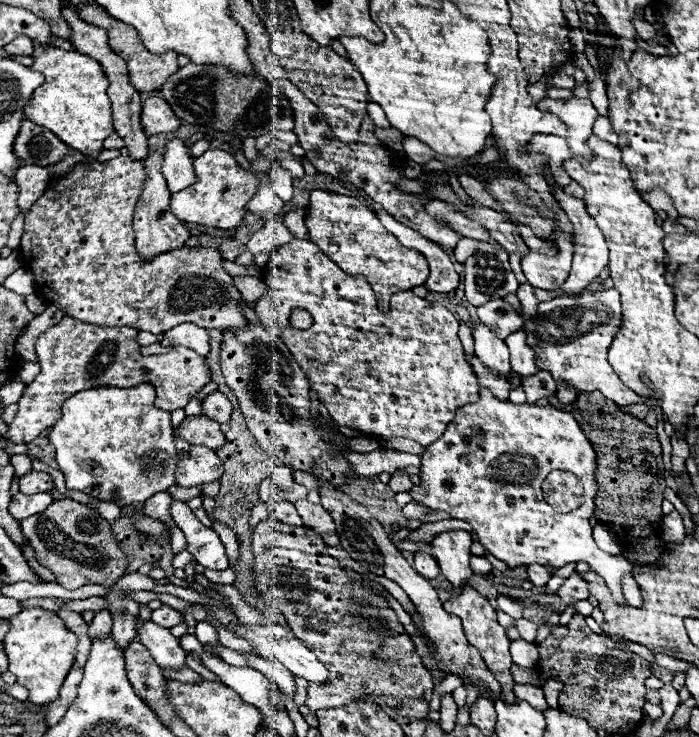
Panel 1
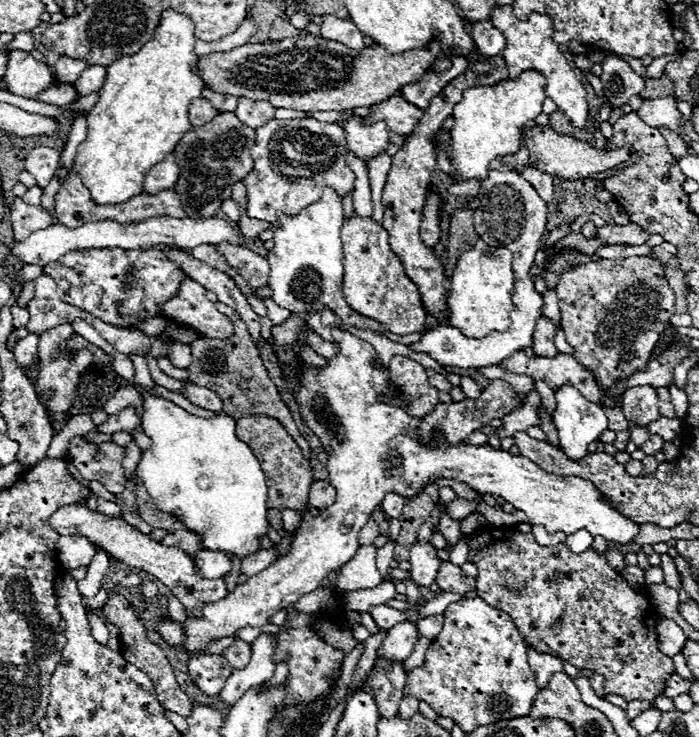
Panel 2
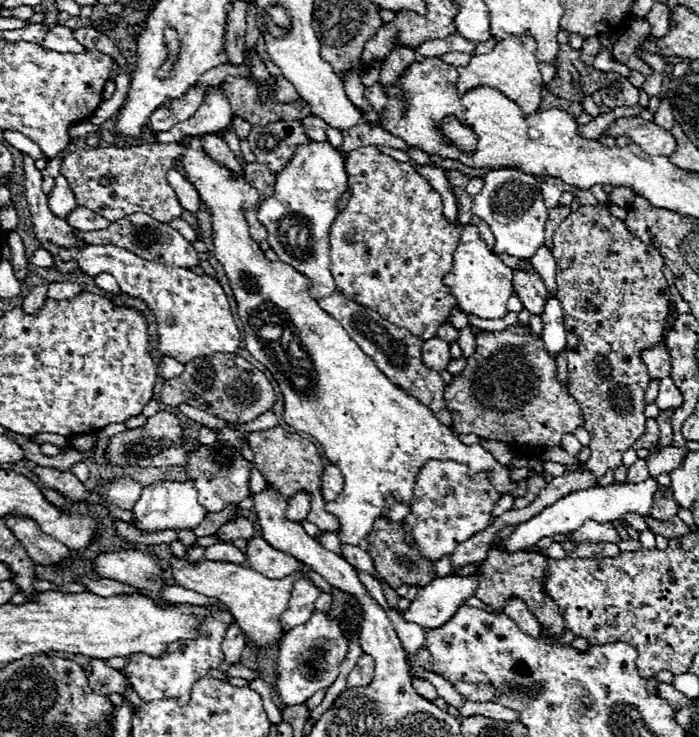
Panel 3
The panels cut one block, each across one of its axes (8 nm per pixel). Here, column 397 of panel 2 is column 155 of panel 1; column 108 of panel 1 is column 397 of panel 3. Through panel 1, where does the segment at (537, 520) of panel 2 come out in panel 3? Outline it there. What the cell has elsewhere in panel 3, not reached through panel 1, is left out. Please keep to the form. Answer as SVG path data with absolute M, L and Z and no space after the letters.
M184 138L182 144L188 146L182 158L182 168L188 176L188 180L198 190L202 202L212 212L212 240L214 240L214 254L218 262L224 266L224 272L230 280L236 304L238 304L238 316L244 328L244 340L248 352L262 362L272 376L276 378L282 394L284 394L284 422L296 430L302 430L318 440L318 444L324 450L324 456L332 466L336 466L344 476L344 488L338 494L336 500L326 502L326 512L334 514L340 522L338 532L322 532L316 536L316 542L324 546L326 550L332 550L334 554L342 554L342 544L360 546L366 536L372 532L372 524L376 518L384 514L384 498L394 496L398 502L410 506L412 504L412 492L418 472L428 460L454 460L454 462L466 462L470 468L470 476L474 478L480 472L488 472L488 478L498 494L514 494L516 498L522 498L528 492L528 482L510 480L510 468L500 464L488 450L484 450L480 444L462 444L458 434L440 424L436 416L430 412L428 406L424 406L414 396L406 394L402 388L394 386L368 358L360 346L348 336L348 332L336 322L330 314L326 314L314 298L310 298L310 280L304 278L304 274L292 270L292 266L276 260L268 260L264 252L260 250L258 242L254 242L248 234L248 222L244 218L244 210L248 206L254 206L260 198L258 190L246 184L244 178L232 180L232 172L224 170L220 164L210 162L210 158L204 154L200 146L200 138Z

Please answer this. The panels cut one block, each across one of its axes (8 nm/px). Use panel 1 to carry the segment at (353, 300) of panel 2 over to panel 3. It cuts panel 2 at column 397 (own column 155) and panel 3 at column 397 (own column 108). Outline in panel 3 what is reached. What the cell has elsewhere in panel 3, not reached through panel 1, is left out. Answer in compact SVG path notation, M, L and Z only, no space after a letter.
M362 146L348 152L346 166L352 198L330 228L330 268L338 290L354 302L376 310L384 320L410 330L414 336L428 340L436 336L440 324L456 304L442 282L452 268L452 256L460 242L460 232L446 222L442 200L436 190L410 164L382 154L376 146Z

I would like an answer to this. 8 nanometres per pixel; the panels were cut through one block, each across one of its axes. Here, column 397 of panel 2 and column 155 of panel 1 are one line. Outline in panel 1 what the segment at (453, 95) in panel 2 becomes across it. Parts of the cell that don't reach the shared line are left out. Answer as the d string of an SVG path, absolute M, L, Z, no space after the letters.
M148 154L144 160L144 166L148 170L148 180L144 184L142 196L138 200L136 206L136 214L134 214L134 230L136 230L136 250L144 260L150 260L162 252L170 252L172 248L182 248L184 242L188 240L190 232L188 228L182 226L182 220L178 220L168 204L170 204L170 190L166 186L166 180L160 172L162 168L162 154Z

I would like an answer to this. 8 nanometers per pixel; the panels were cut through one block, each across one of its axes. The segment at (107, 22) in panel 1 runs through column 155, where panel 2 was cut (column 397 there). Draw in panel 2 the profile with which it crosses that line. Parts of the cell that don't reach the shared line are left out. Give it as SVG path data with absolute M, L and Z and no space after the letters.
M300 34L280 42L246 44L224 54L208 54L200 58L198 68L202 70L206 86L220 94L266 100L274 108L324 112L372 106L394 96L402 86L418 82L434 60L438 60L440 52L438 38L434 38L426 50L414 48L388 54L386 48L378 44L352 50L340 42L324 40L322 36Z

